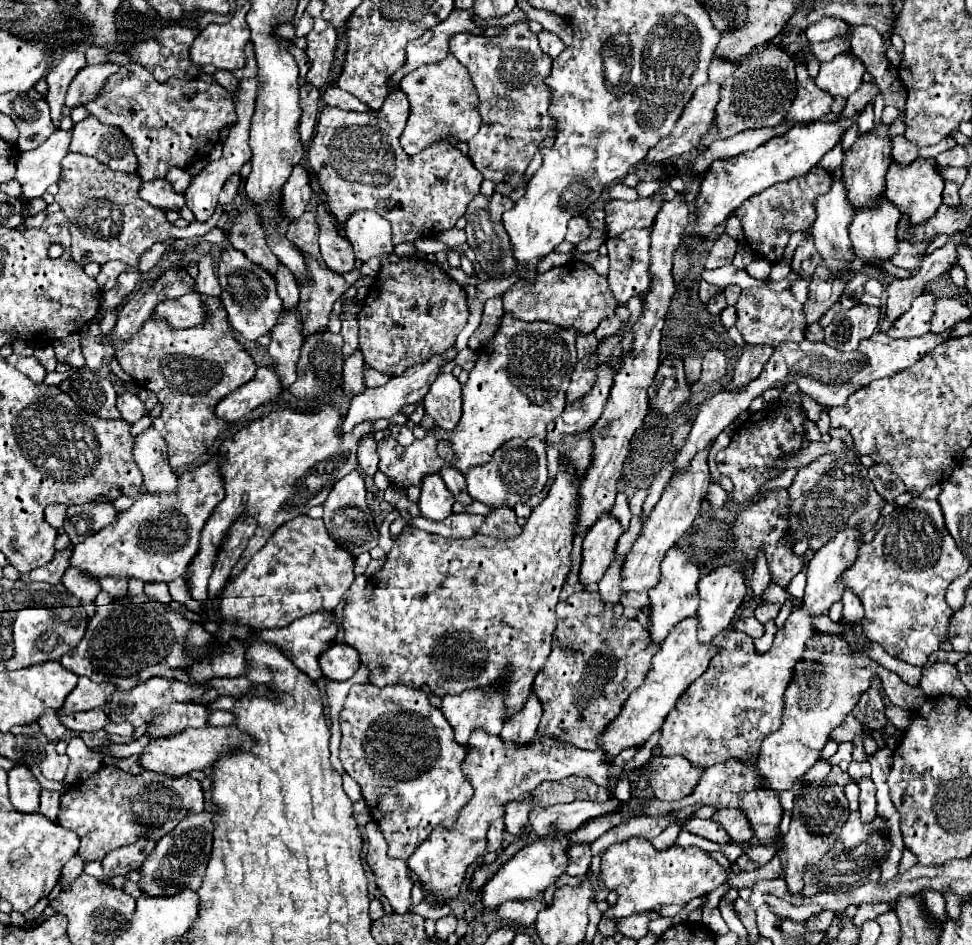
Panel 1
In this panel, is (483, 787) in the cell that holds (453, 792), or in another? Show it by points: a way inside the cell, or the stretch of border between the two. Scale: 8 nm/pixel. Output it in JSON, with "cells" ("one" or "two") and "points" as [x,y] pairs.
{"cells":"two","points":[[436,828],[452,829],[460,812],[472,799],[473,788],[462,769],[464,758],[468,755],[468,750]]}

